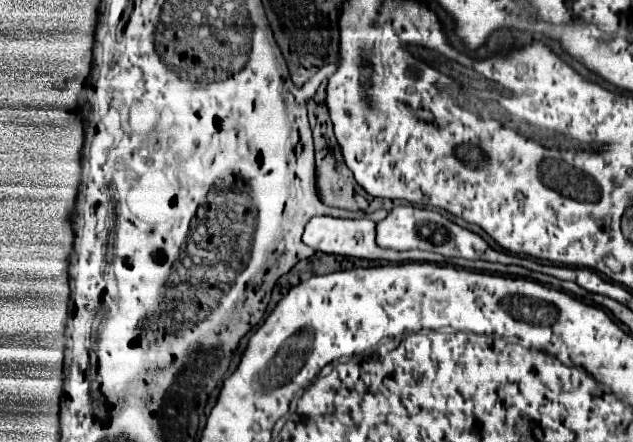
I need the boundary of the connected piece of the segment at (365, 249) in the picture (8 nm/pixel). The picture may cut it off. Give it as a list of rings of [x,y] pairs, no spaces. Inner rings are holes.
[[[319,215],[313,217],[303,233],[303,241],[313,247],[315,251],[323,251],[323,253],[335,253],[335,255],[349,255],[349,257],[363,257],[363,259],[385,259],[385,261],[429,261],[429,263],[449,263],[449,265],[457,265],[457,267],[465,267],[465,269],[475,269],[475,271],[489,271],[491,263],[487,261],[467,261],[467,259],[447,259],[447,257],[439,257],[437,253],[427,253],[427,251],[395,251],[395,249],[383,249],[377,245],[375,237],[377,237],[377,223],[369,221],[369,219],[335,219],[329,215]]]

